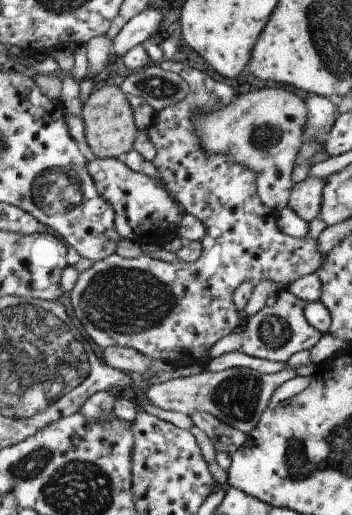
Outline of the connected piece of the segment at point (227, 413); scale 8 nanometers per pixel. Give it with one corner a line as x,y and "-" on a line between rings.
244,367
226,369
219,373
204,370
199,375
183,378
175,375
165,383
151,385
147,389
147,399
163,410
180,412
189,417
199,411
211,413
226,425
250,435
258,428
259,421
262,421
263,413
270,405
275,391
295,377
298,377
295,369
286,367
269,375

